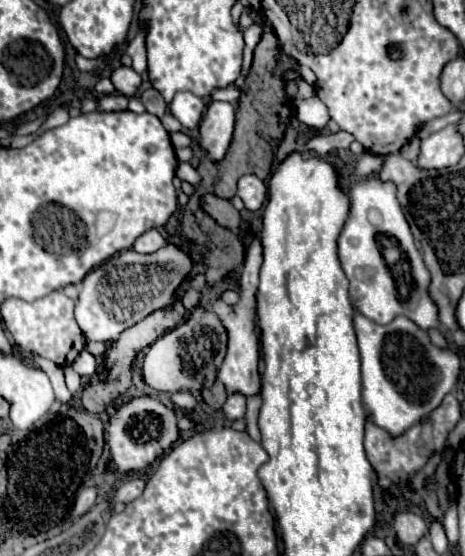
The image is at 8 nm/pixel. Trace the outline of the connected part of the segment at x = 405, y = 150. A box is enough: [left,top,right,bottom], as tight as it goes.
[401,136,421,162]

